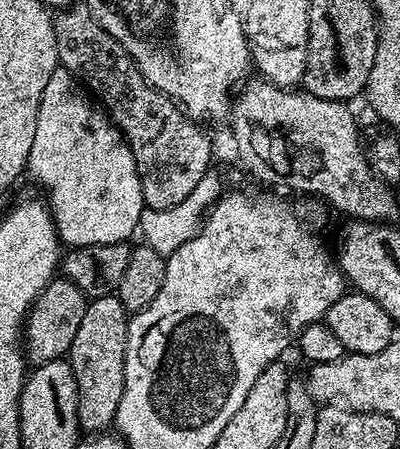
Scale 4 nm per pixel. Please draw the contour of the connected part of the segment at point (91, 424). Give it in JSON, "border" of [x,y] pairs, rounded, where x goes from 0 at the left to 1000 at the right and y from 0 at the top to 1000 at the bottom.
{"border":[[[295,655],[225,668],[213,688],[213,708],[193,731],[193,751],[183,751],[173,806],[183,840],[193,849],[193,929],[200,962],[265,962],[293,929],[293,902],[303,902],[303,875],[313,866],[320,708],[323,695],[308,684]]]}

